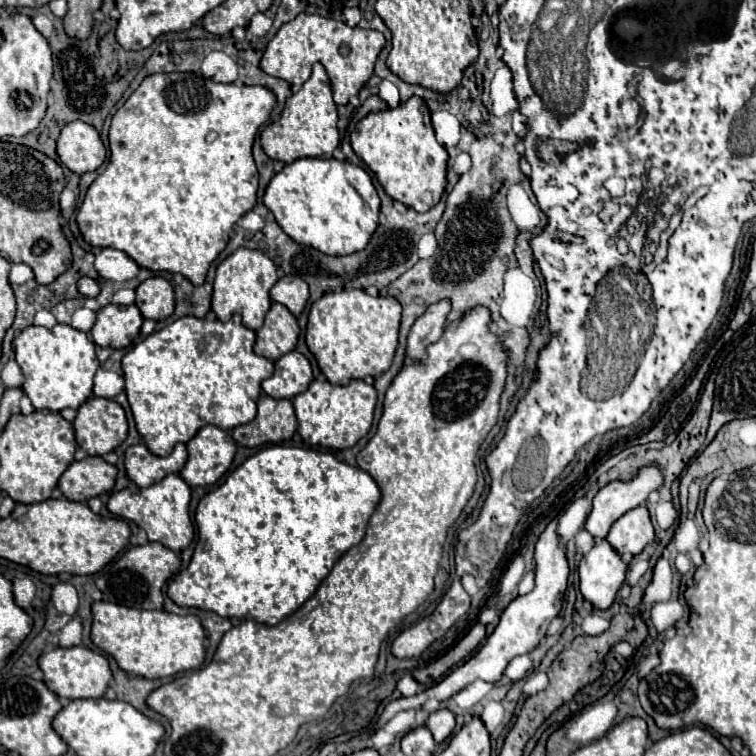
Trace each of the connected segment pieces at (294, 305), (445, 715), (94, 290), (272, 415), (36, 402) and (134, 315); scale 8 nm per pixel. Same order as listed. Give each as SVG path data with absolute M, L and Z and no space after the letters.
M285 275L281 277L273 289L271 289L271 299L285 305L295 317L299 317L307 305L309 299L309 287L307 283L297 277L297 275Z
M439 709L429 717L427 729L433 733L437 743L443 743L455 729L455 715L449 709Z
M81 277L79 279L79 293L85 297L97 297L99 295L99 285L91 277Z
M261 395L257 403L257 417L251 423L233 429L233 439L245 447L261 447L267 443L283 443L297 431L293 403L289 399L273 399Z
M57 323L53 329L35 325L23 329L15 337L15 361L25 375L23 391L37 411L61 411L65 407L77 409L93 397L93 377L101 367L91 337L63 323Z
M111 303L97 311L97 323L91 329L91 337L99 347L123 349L139 337L141 323L143 315L135 305L119 307Z

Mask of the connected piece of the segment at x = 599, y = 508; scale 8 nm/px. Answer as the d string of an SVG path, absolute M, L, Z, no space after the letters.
M657 465L641 469L641 471L635 475L635 479L631 479L631 481L627 481L627 483L623 483L623 481L611 481L609 485L605 485L605 487L595 495L595 499L593 499L593 509L591 509L591 513L589 513L587 521L585 521L585 531L589 531L589 533L593 535L593 539L605 539L607 533L609 533L609 527L611 527L621 515L625 515L627 511L643 505L645 499L649 497L649 493L655 491L655 489L659 489L661 483L663 483L663 475L661 475L661 471L659 471Z

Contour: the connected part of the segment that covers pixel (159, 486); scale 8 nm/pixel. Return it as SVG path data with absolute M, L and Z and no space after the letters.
M167 475L165 479L161 479L159 483L153 483L147 489L141 489L135 483L131 483L123 491L113 493L107 507L111 513L115 513L123 519L135 521L141 529L145 529L149 541L159 541L165 547L179 553L195 537L195 529L193 529L191 515L189 515L189 503L191 503L189 485L181 479L181 475Z

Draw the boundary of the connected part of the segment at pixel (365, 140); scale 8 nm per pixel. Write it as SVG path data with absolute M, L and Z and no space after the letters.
M411 97L395 109L369 113L351 133L353 151L375 173L387 195L415 211L435 207L447 187L447 149L435 139L431 111L421 97Z

